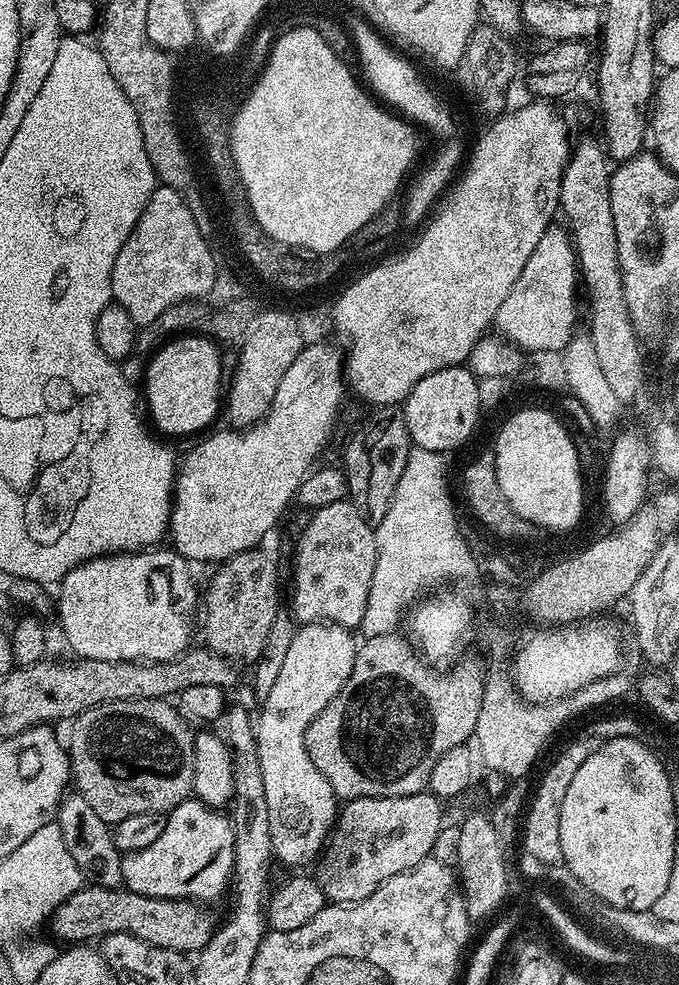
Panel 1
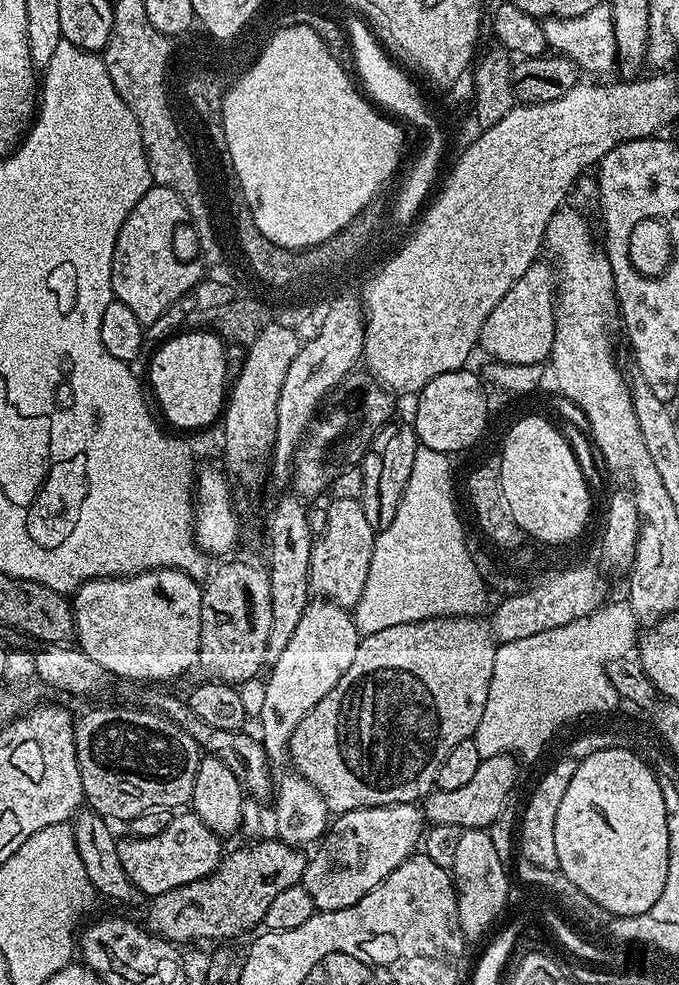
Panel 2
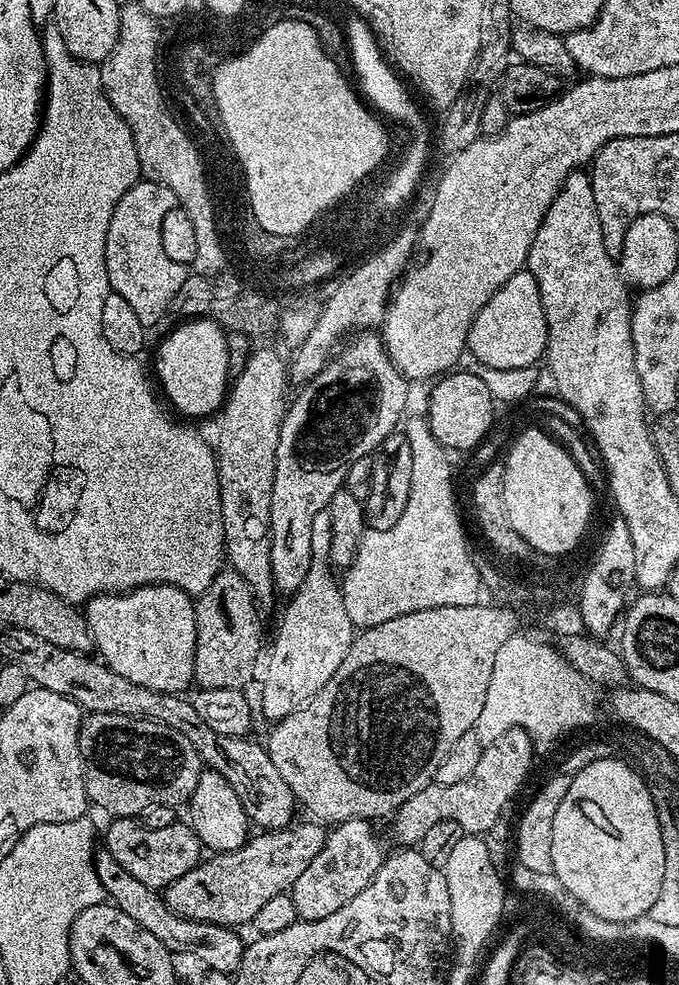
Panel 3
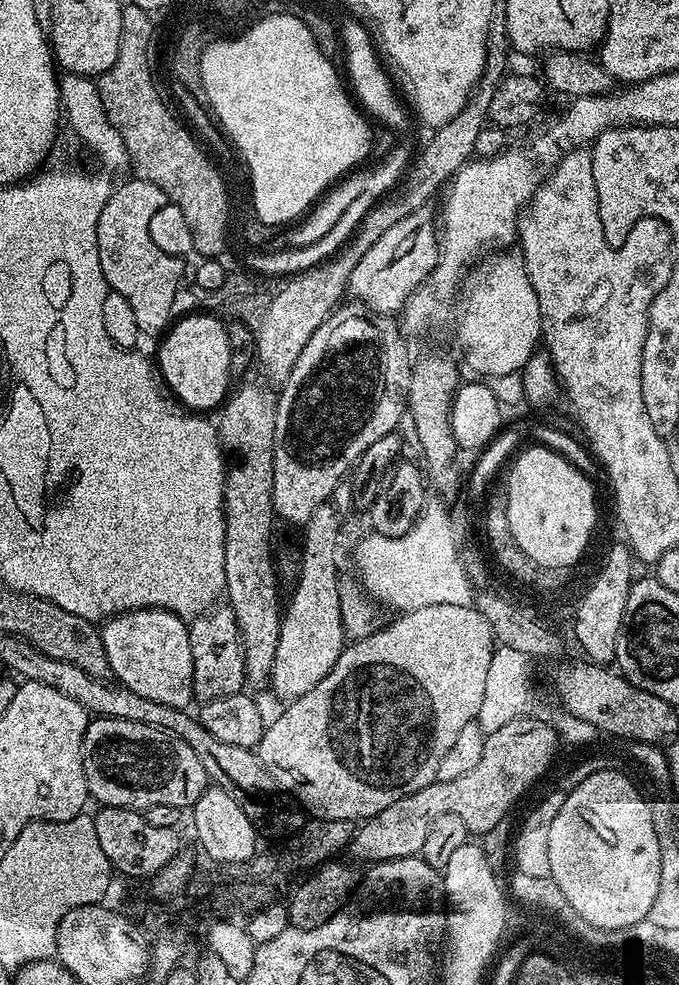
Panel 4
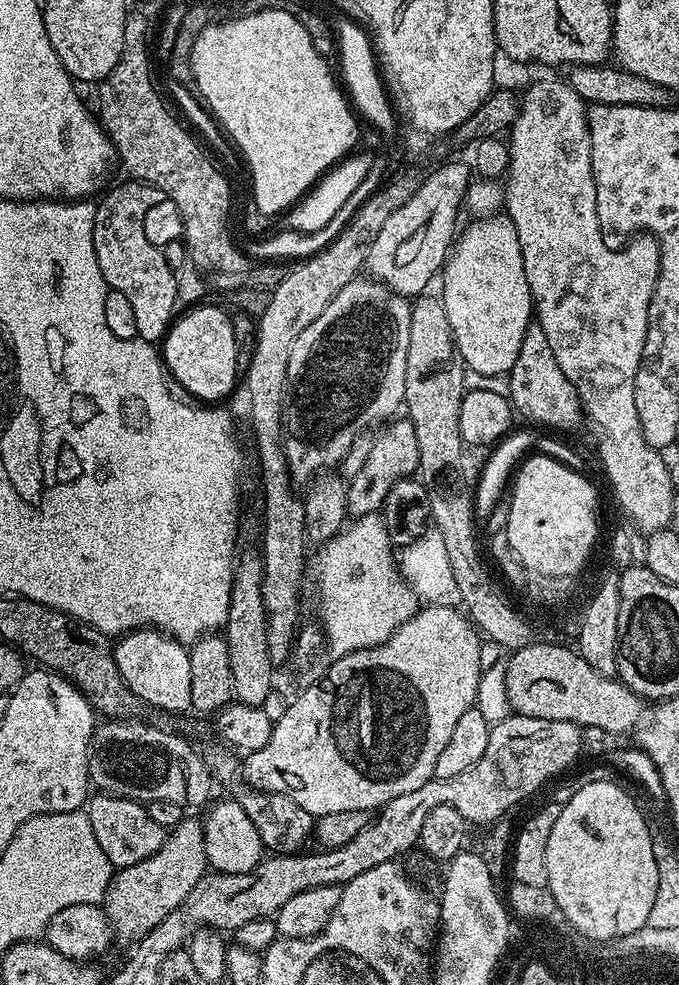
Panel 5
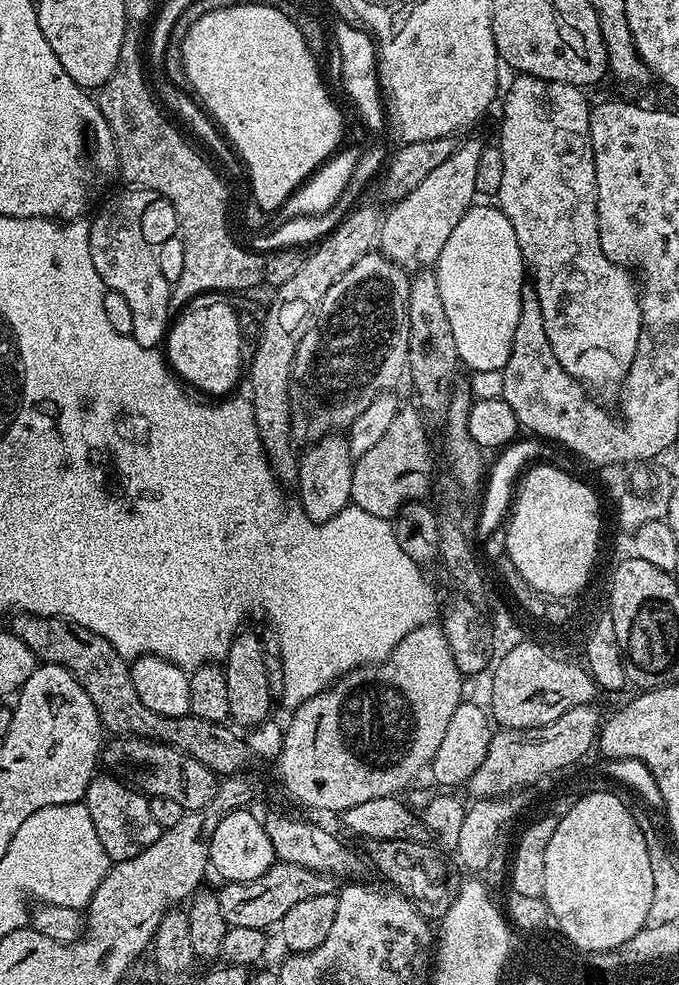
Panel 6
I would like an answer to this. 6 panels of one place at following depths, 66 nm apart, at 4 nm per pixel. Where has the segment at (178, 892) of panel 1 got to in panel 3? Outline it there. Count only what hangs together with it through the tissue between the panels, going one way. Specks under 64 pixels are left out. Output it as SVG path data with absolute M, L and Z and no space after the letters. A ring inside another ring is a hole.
M122 816L111 821L108 829L103 829L102 844L109 854L121 864L126 871L134 874L138 882L157 890L163 890L182 874L196 867L202 859L202 848L194 842L194 833L187 823L177 822L162 830L150 830L139 819Z

